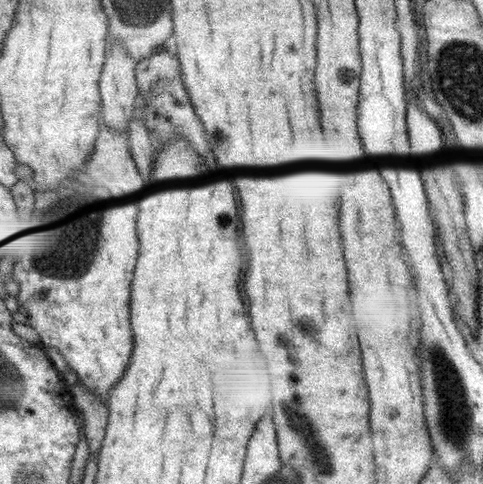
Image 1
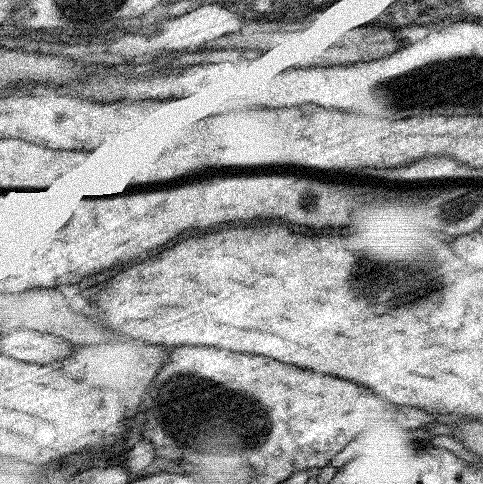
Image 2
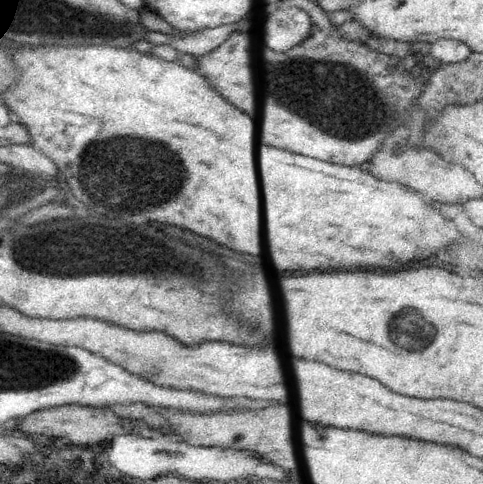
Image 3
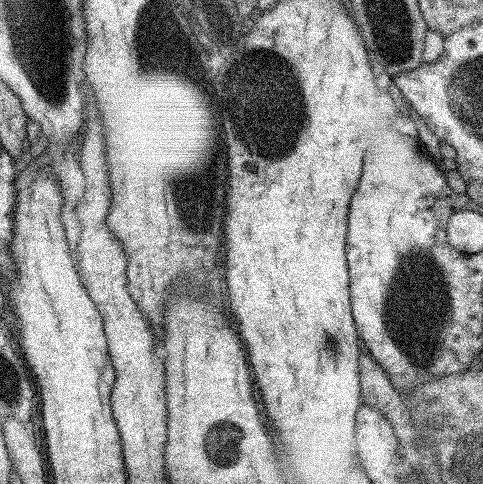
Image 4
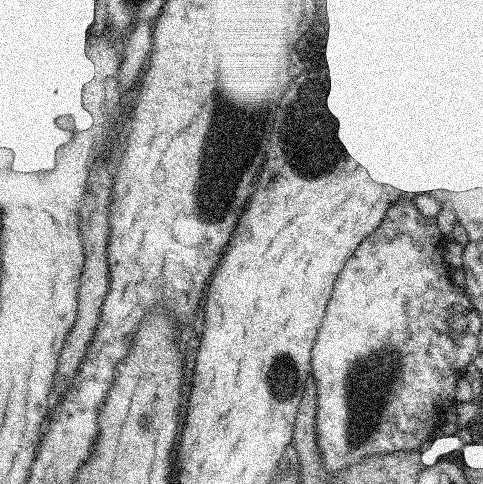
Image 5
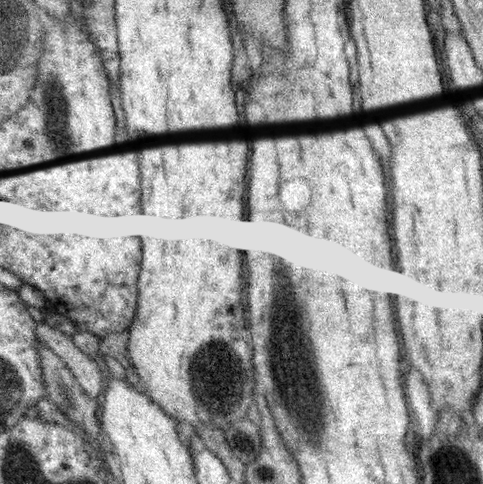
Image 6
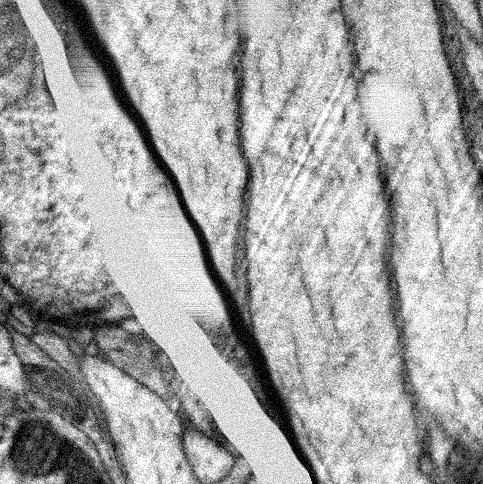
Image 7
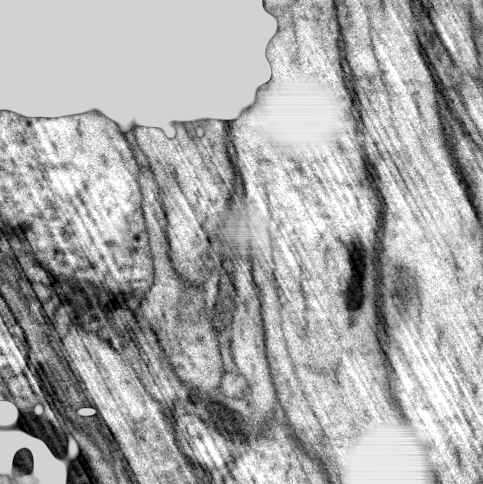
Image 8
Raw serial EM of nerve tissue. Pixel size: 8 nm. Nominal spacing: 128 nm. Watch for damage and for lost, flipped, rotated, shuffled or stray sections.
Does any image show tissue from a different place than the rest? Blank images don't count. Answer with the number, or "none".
none

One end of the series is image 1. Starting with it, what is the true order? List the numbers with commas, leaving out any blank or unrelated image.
1, 2, 3, 4, 5, 6, 7, 8

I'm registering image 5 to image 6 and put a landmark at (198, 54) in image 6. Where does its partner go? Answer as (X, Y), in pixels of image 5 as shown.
(205, 436)

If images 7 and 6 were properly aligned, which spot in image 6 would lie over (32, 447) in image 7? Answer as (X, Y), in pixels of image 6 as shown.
(23, 445)

